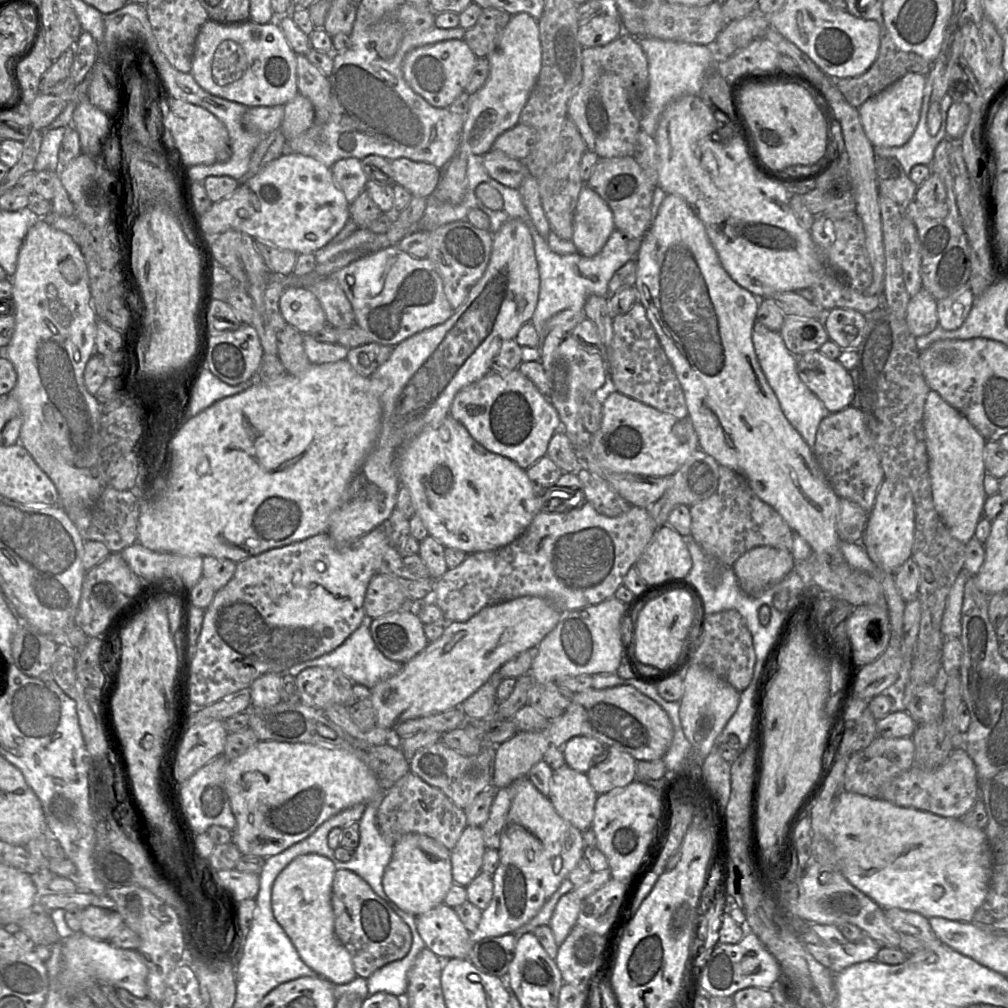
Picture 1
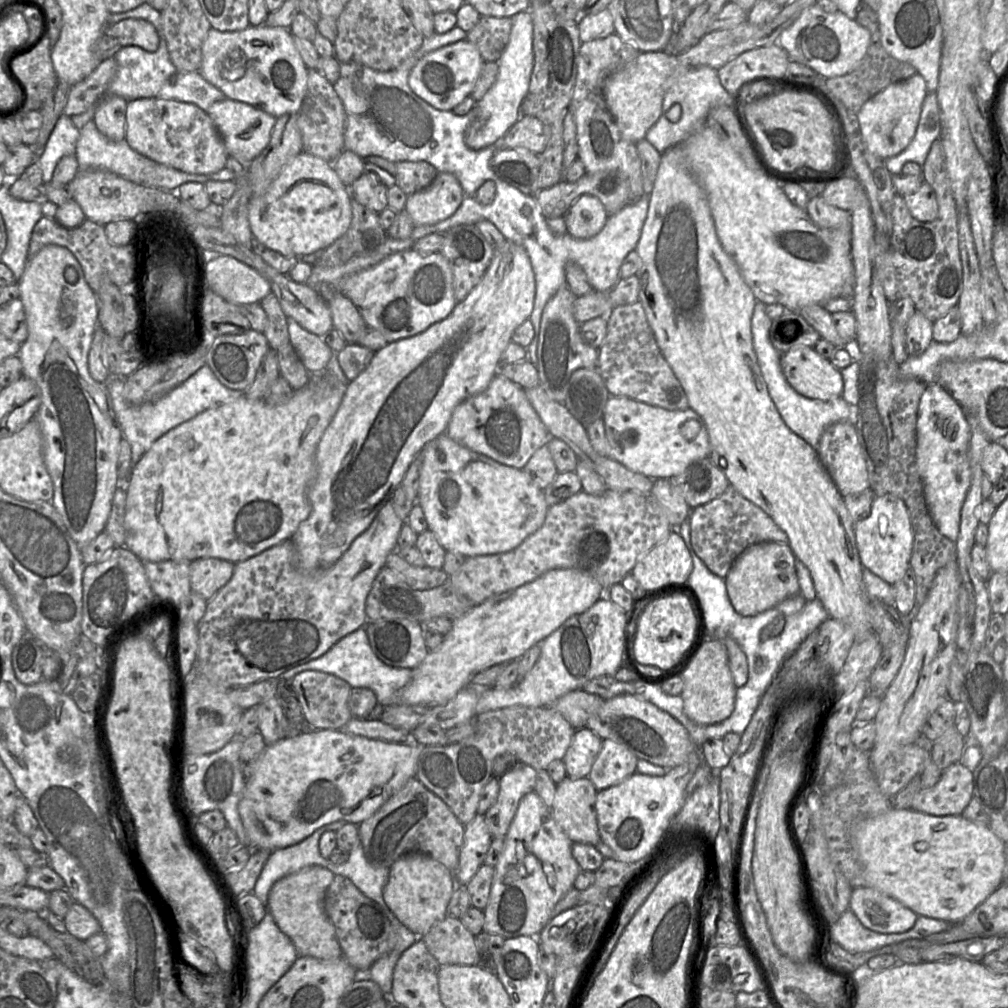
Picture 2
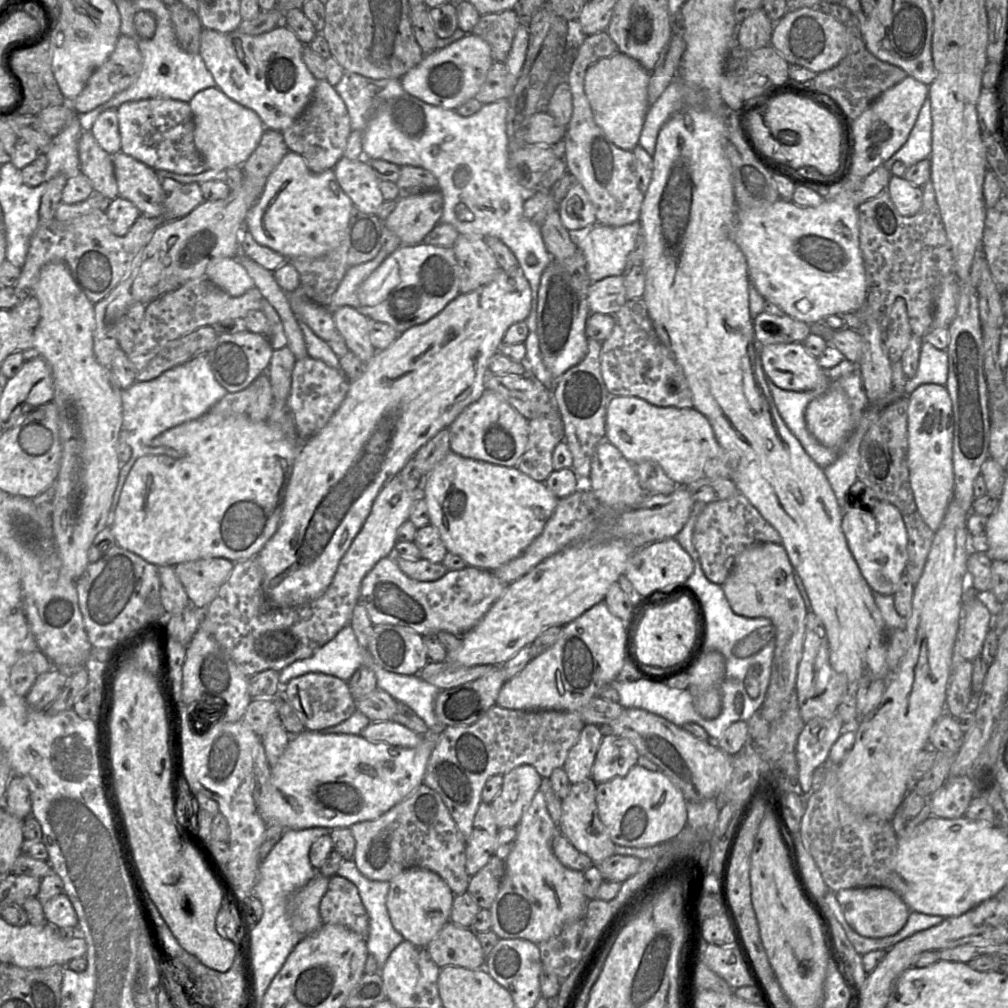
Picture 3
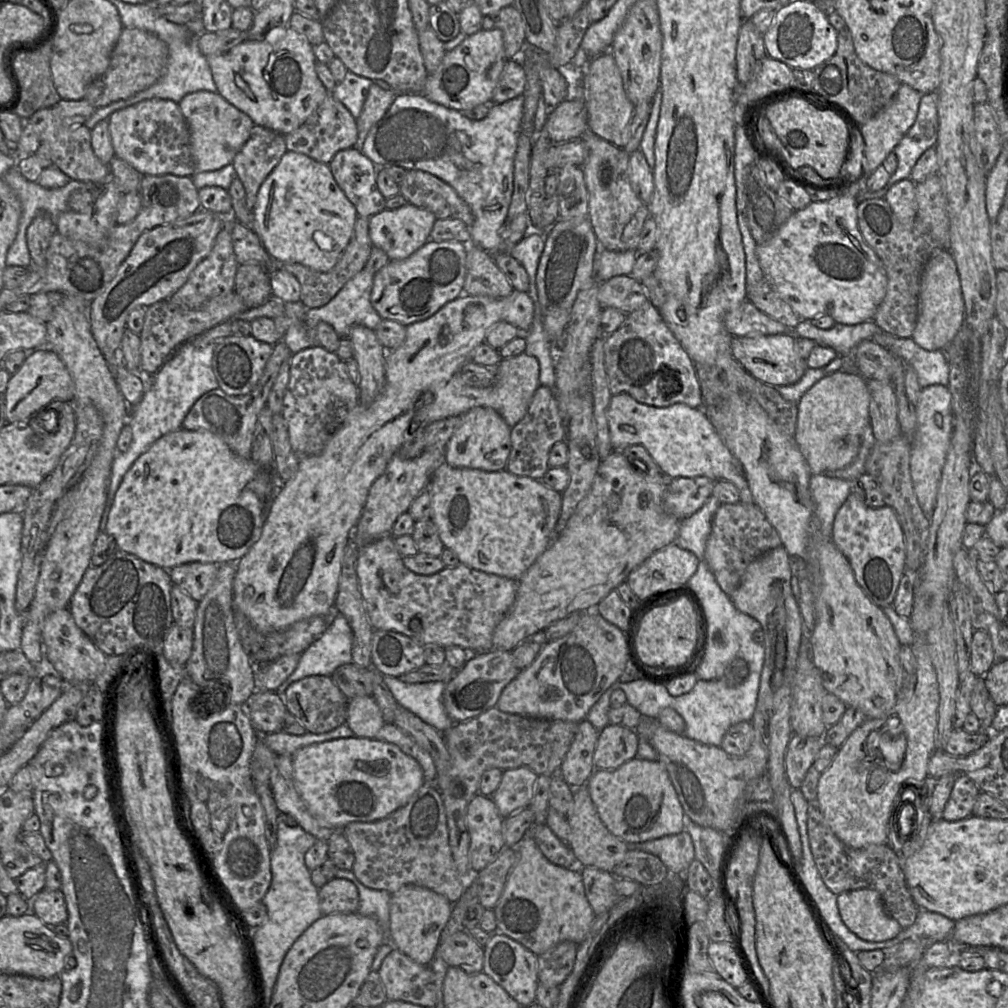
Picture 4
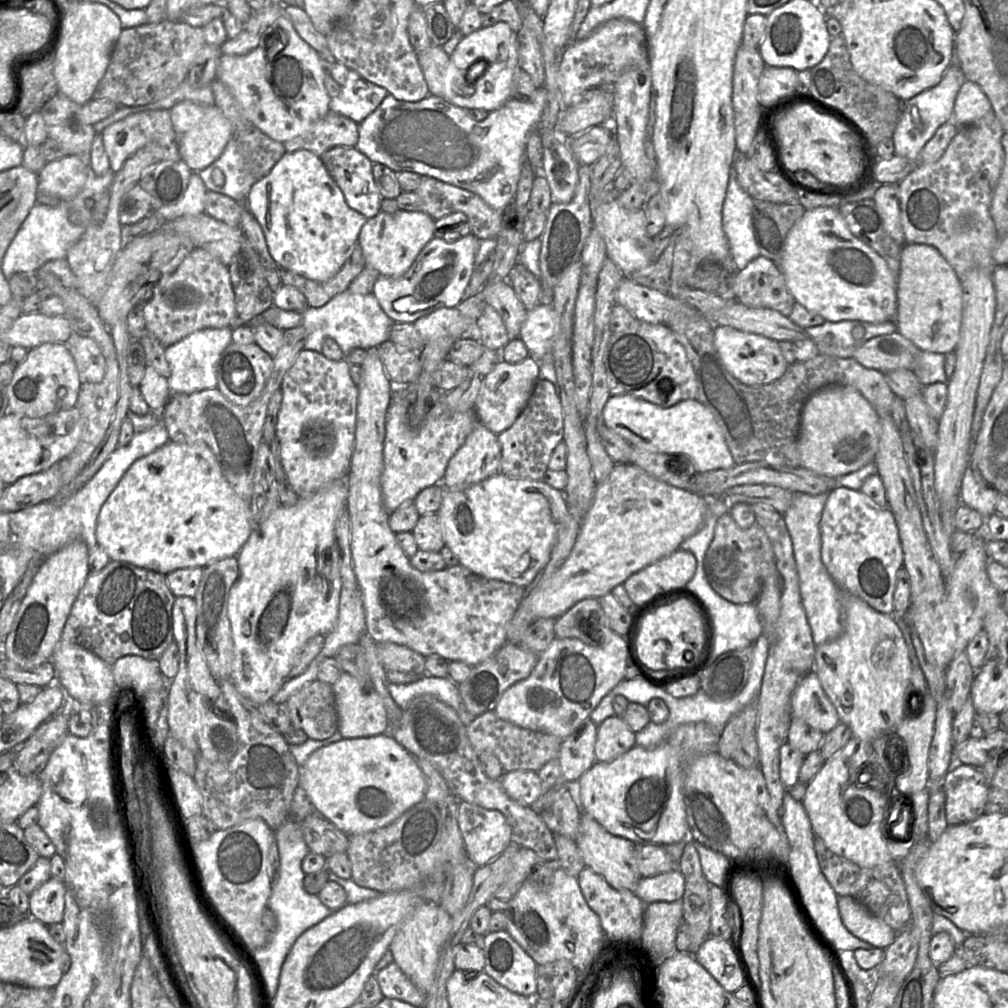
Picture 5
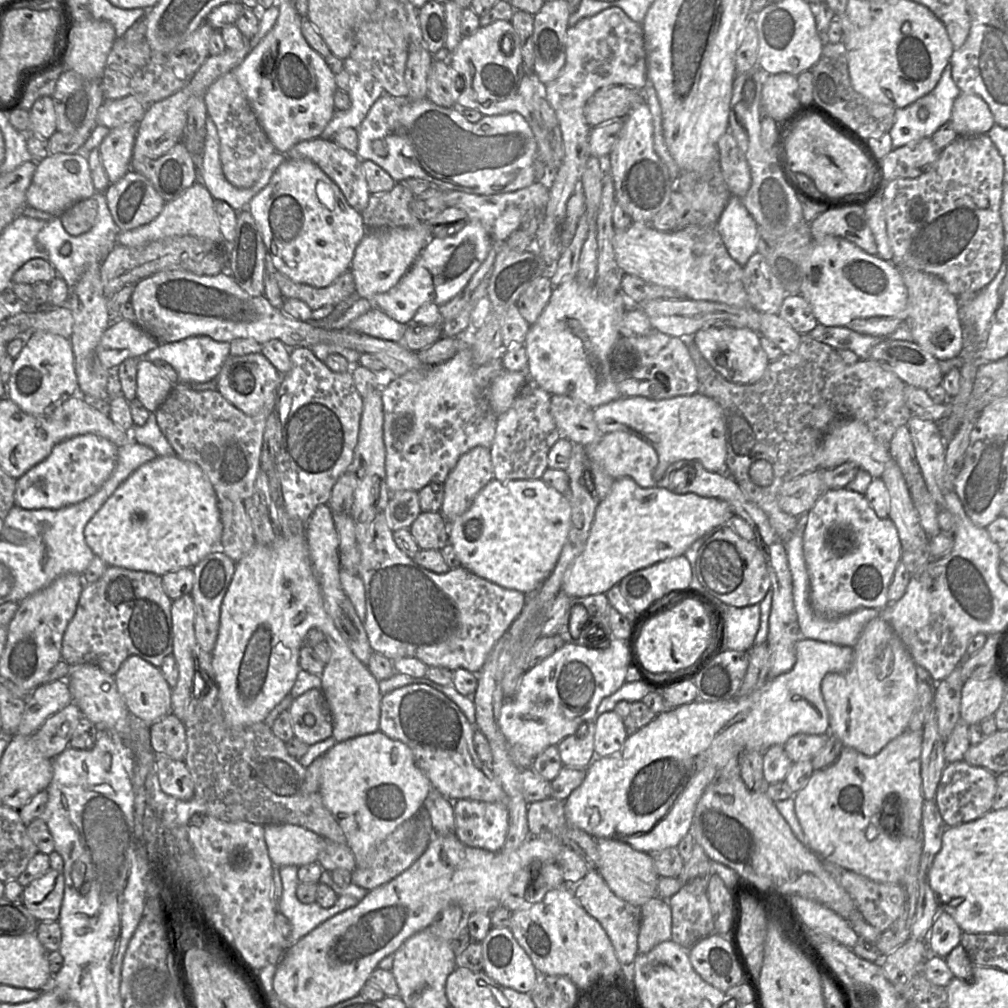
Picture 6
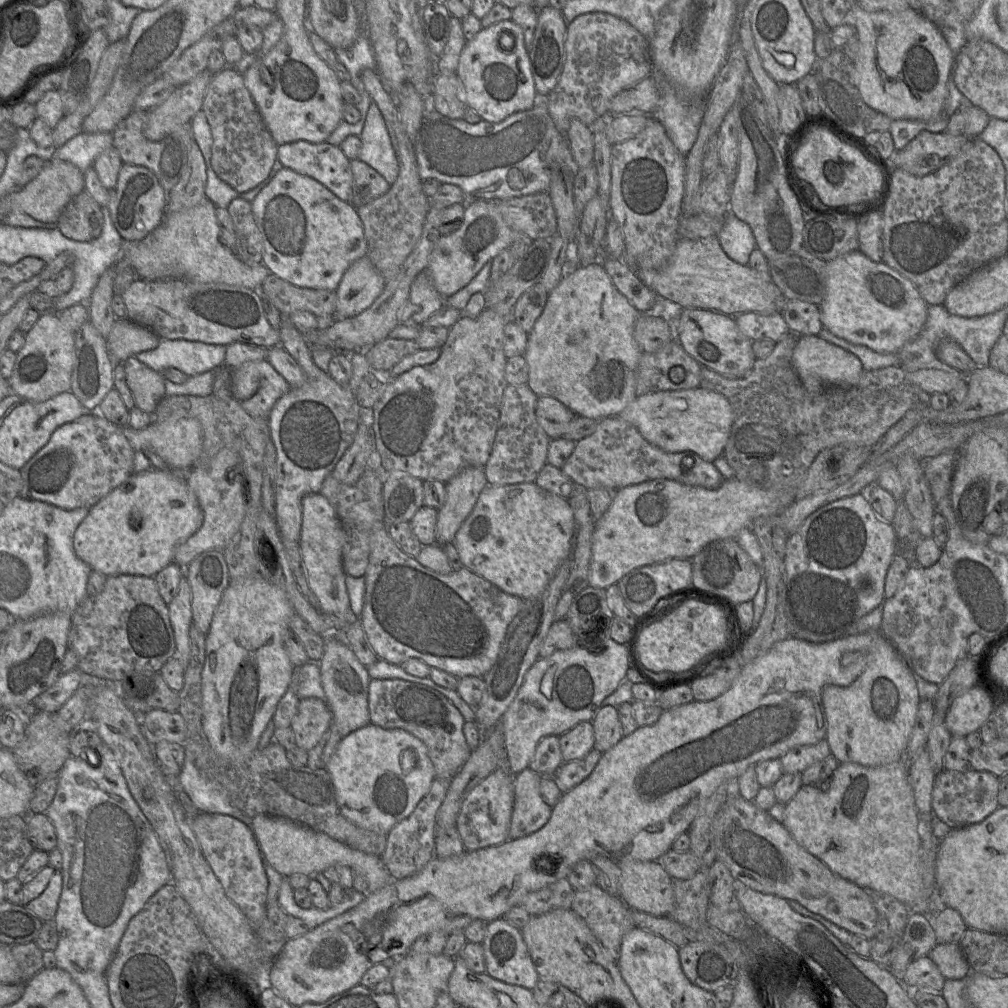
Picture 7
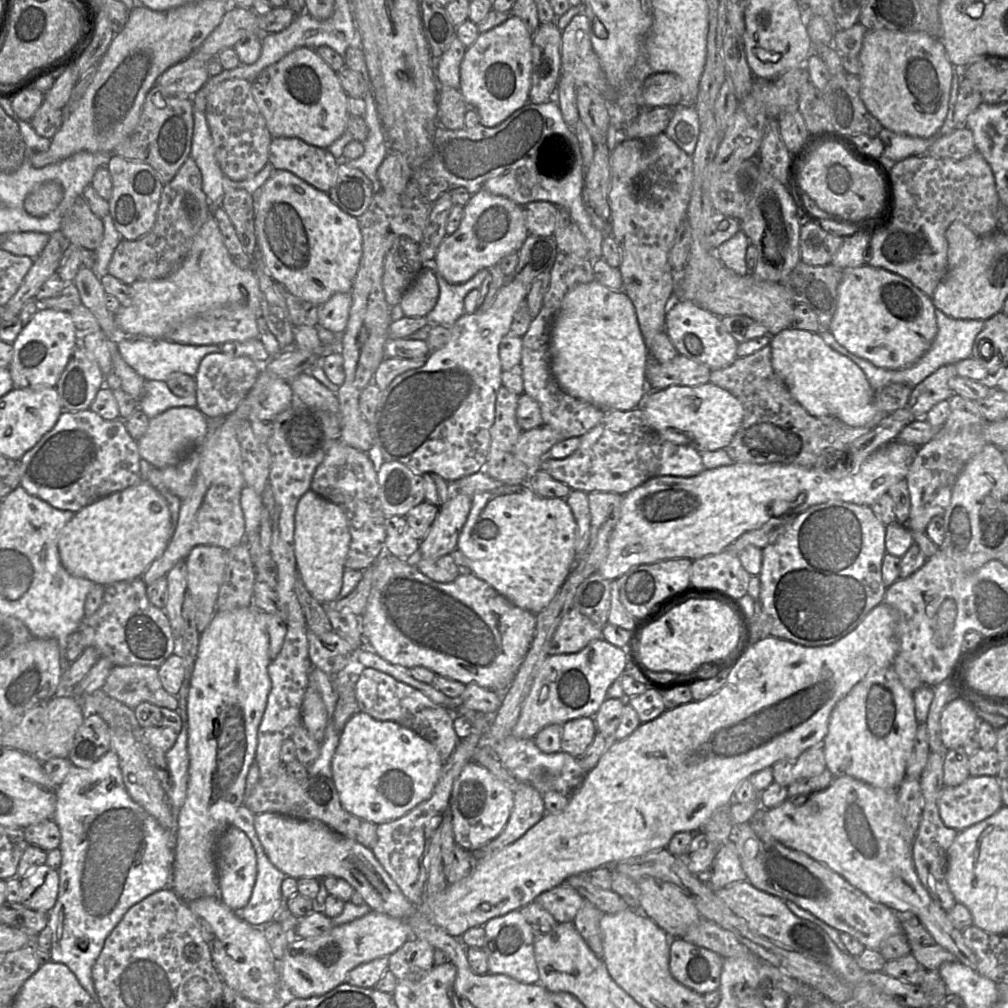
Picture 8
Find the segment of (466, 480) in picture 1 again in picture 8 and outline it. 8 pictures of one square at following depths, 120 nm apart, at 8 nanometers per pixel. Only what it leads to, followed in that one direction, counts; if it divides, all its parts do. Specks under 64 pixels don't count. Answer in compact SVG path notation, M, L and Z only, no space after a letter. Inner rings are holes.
M528 483L505 484L472 497L472 506L459 534L457 548L466 557L474 575L514 605L538 614L556 597L574 568L575 540L576 521L566 499L542 498Z

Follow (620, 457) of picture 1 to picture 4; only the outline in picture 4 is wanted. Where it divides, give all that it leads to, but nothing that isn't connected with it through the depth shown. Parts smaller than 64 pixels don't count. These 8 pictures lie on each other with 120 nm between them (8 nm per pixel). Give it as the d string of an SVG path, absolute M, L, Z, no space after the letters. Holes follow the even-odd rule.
M621 393L611 397L608 425L615 450L623 450L629 445L645 447L668 479L704 476L714 481L729 481L739 490L740 502L754 503L742 464L724 444L702 408L683 403L655 407Z

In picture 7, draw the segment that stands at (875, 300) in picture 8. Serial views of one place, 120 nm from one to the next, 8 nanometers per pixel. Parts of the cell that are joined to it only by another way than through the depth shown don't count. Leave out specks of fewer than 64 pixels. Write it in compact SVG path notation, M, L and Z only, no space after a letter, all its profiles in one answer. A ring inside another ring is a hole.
M856 250L827 262L826 292L819 310L823 327L832 334L877 352L895 353L921 331L928 305L909 279Z

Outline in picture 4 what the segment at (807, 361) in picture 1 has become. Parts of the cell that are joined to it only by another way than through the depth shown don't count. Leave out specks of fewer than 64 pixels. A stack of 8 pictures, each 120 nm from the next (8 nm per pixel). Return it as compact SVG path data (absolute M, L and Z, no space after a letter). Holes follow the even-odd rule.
M792 332L733 337L732 353L743 368L757 380L771 386L794 384L801 379L808 368L806 359L796 352L795 338Z

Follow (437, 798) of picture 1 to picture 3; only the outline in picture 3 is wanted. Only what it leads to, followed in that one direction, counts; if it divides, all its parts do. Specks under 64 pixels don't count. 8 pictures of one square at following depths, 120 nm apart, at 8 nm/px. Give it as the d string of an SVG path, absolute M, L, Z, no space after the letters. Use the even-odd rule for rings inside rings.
M425 784L419 785L410 795L374 820L362 821L350 827L355 839L354 862L359 872L373 881L390 882L395 876L411 867L420 867L439 875L454 895L467 892L470 876L466 871L466 842L440 795Z

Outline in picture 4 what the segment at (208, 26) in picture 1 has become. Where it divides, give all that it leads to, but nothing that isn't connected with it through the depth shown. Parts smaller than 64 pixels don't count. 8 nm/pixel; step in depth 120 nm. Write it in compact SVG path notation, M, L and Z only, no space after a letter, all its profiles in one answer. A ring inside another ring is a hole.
M290 26L273 28L264 40L245 40L230 50L206 56L217 92L234 107L247 114L255 125L281 135L300 127L321 105L329 93L319 80L313 46Z

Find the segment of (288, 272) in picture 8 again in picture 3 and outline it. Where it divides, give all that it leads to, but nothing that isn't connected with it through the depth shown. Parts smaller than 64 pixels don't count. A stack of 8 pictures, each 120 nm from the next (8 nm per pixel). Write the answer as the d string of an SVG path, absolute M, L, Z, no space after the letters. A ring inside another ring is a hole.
M288 151L269 175L262 193L248 212L245 229L262 246L286 259L320 257L337 248L345 237L353 202L339 185L333 169L316 173L308 168L297 153Z

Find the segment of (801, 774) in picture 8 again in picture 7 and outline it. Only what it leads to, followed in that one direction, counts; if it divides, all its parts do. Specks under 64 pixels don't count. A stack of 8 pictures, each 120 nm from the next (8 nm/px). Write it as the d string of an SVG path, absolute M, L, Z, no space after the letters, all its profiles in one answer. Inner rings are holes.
M826 739L813 745L794 748L780 758L783 774L802 774L807 768L830 754Z

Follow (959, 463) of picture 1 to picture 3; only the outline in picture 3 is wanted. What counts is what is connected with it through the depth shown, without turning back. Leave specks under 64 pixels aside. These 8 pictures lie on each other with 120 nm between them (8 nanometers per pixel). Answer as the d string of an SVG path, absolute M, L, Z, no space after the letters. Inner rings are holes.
M922 384L908 395L908 469L909 480L918 511L936 532L945 516L947 507L954 499L954 473L952 445L954 417L952 402L944 385Z

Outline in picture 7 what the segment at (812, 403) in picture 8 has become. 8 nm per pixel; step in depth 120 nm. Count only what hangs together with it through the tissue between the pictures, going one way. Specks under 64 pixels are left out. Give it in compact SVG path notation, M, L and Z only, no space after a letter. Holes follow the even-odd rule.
M799 335L793 351L795 369L810 394L822 392L827 386L852 387L862 375L863 366L860 360L851 352L835 346L817 335Z

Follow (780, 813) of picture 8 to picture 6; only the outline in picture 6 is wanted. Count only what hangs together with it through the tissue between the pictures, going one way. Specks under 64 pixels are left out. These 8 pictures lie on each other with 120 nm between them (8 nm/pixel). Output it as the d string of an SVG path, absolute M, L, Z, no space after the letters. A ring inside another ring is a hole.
M906 730L873 757L843 747L833 764L814 771L805 787L793 797L795 814L807 847L821 860L828 860L873 881L900 883L914 851L922 849L922 739L923 730Z

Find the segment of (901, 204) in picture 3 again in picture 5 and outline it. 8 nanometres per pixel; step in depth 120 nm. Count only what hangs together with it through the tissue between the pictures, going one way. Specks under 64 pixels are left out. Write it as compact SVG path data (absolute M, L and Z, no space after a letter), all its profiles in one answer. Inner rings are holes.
M884 184L878 188L873 201L881 213L885 231L898 245L904 246L898 184Z

